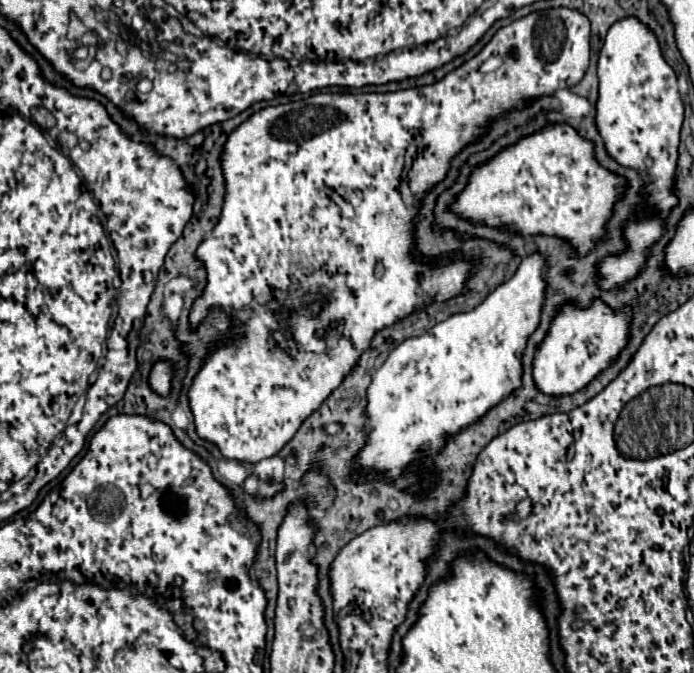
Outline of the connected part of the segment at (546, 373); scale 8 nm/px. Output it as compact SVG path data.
M596 300L592 308L578 310L572 304L562 306L548 336L538 346L534 356L534 382L544 394L564 396L584 388L594 376L608 368L628 342L630 308L620 312L610 310L602 300Z

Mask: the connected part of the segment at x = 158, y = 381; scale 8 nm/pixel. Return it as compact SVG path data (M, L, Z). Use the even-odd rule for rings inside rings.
M156 362L152 368L152 374L150 374L152 388L160 396L166 396L170 392L170 380L172 380L172 366L168 362Z

